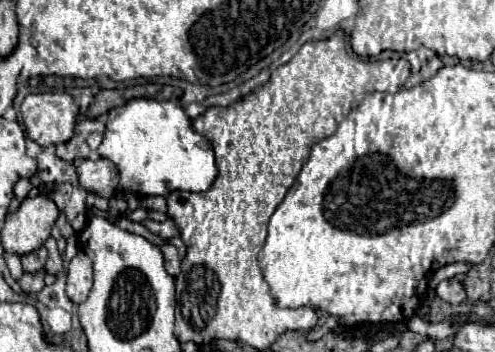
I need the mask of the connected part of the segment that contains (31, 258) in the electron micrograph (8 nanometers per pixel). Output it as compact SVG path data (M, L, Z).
M39 247L39 249L23 255L23 257L21 257L21 263L23 263L23 269L25 269L27 273L35 273L35 271L43 269L45 259L47 259L47 249L45 249L45 247Z

